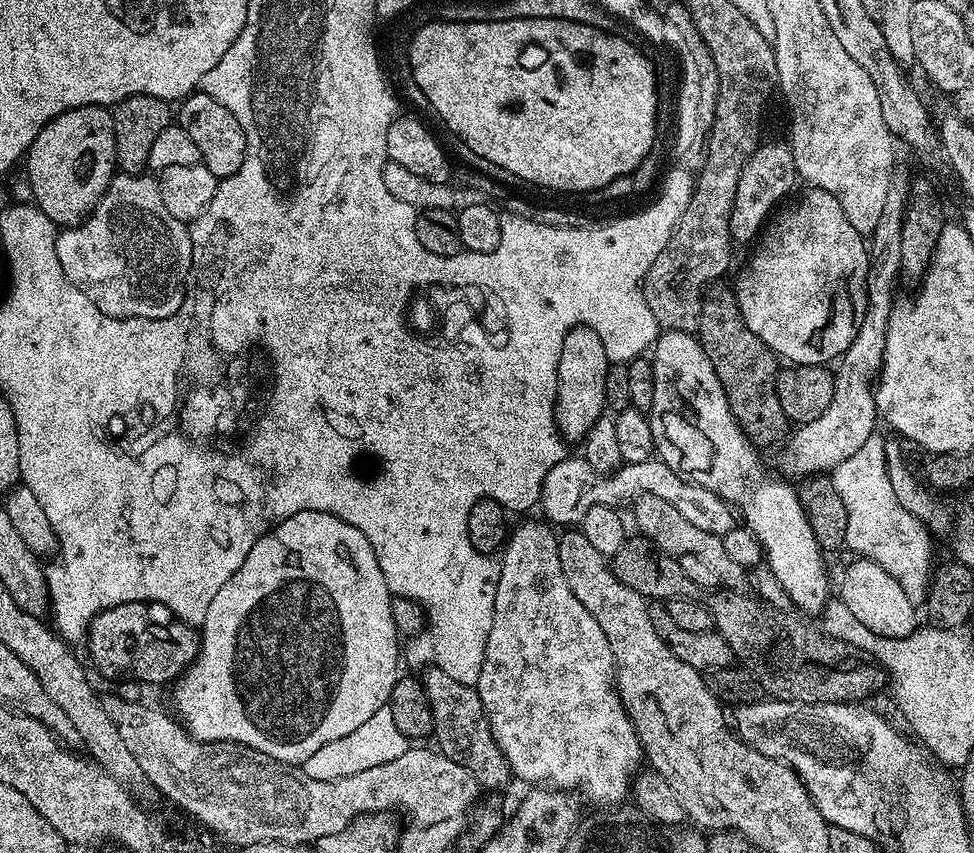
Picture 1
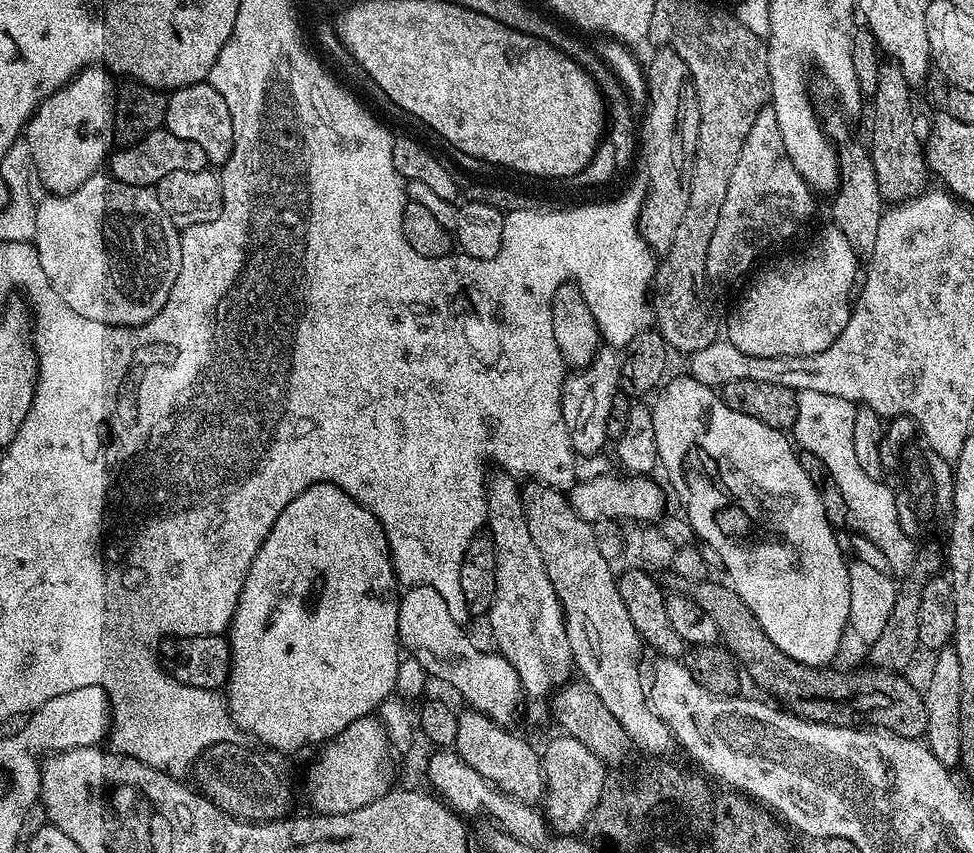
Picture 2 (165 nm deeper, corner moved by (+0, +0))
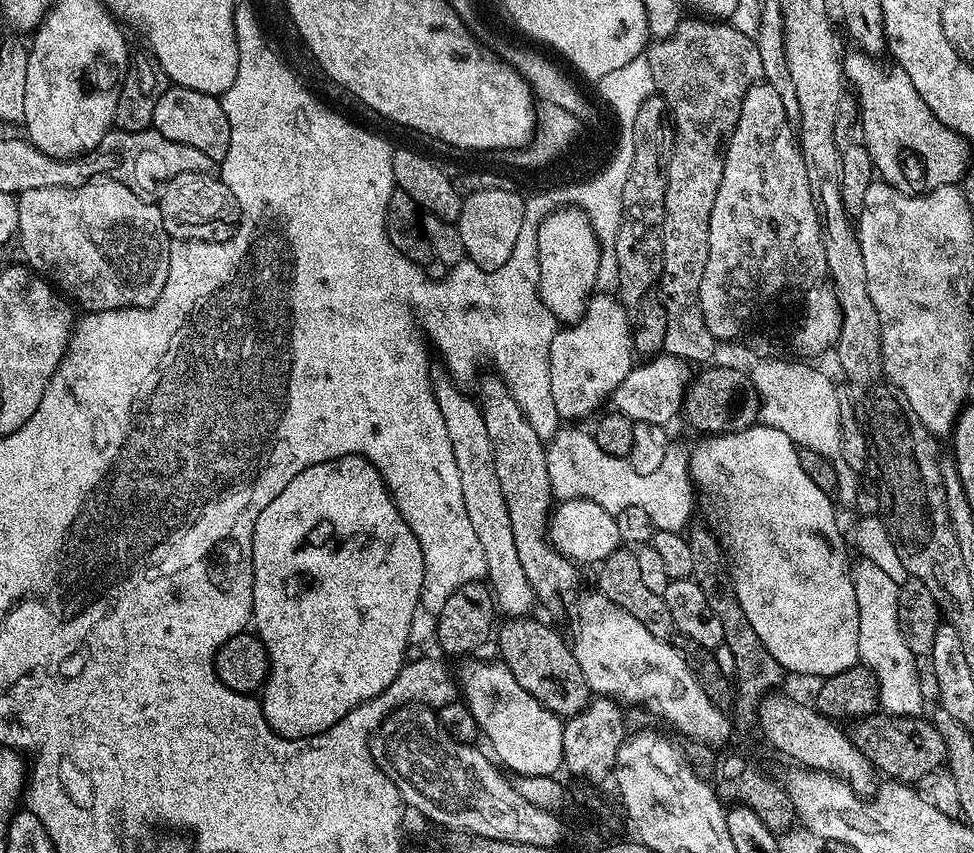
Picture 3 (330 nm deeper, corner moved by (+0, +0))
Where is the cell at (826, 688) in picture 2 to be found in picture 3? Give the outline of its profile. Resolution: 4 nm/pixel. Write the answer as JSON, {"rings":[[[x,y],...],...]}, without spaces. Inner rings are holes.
{"rings":[[[873,714],[859,717],[852,726],[850,737],[856,748],[874,769],[884,771],[889,781],[912,786],[927,772],[935,772],[945,763],[946,744],[927,719]]]}

